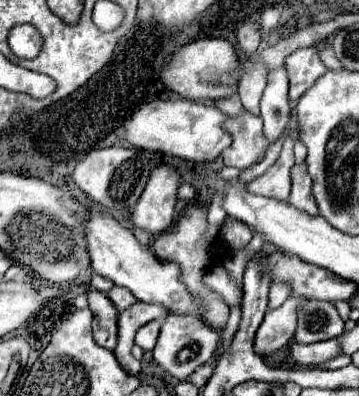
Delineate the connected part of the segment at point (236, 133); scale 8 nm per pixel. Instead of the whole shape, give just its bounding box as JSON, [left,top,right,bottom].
[221,110,267,168]

